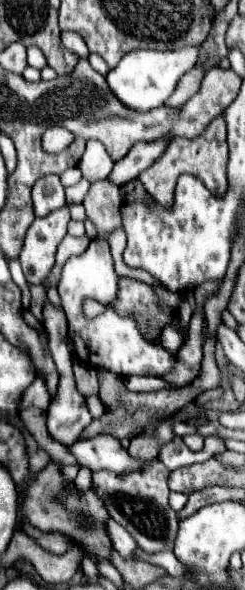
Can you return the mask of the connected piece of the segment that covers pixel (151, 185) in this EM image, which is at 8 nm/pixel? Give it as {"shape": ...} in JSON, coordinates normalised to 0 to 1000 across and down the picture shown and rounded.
{"shape":[[[869,203],[837,224],[804,234],[706,234],[682,247],[682,254],[641,268],[576,298],[592,322],[673,353],[706,353],[706,322],[722,312],[722,302],[739,295],[780,295],[812,302],[845,322],[878,332],[910,332],[927,325],[927,220],[918,220],[918,203]]]}

